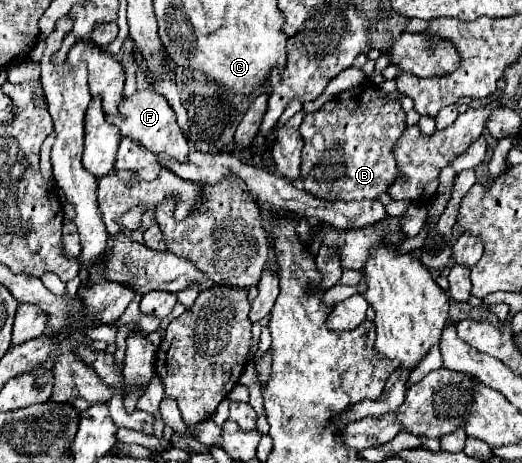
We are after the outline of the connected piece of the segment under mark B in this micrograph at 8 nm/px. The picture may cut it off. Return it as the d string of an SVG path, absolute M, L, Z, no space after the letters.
M362 83L354 89L336 93L318 111L306 113L300 125L304 139L300 181L302 189L324 201L360 201L378 199L388 191L390 183L398 177L398 163L394 159L394 143L406 131L406 113L396 99L390 99L386 91L380 91L372 83Z

